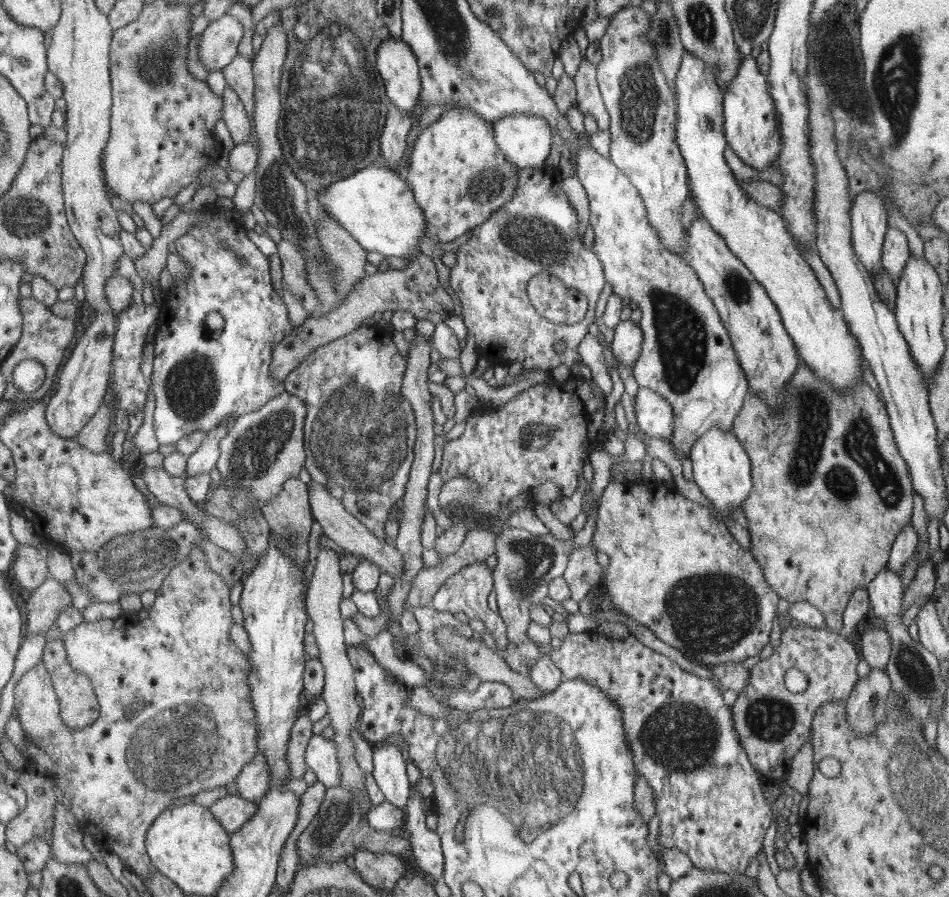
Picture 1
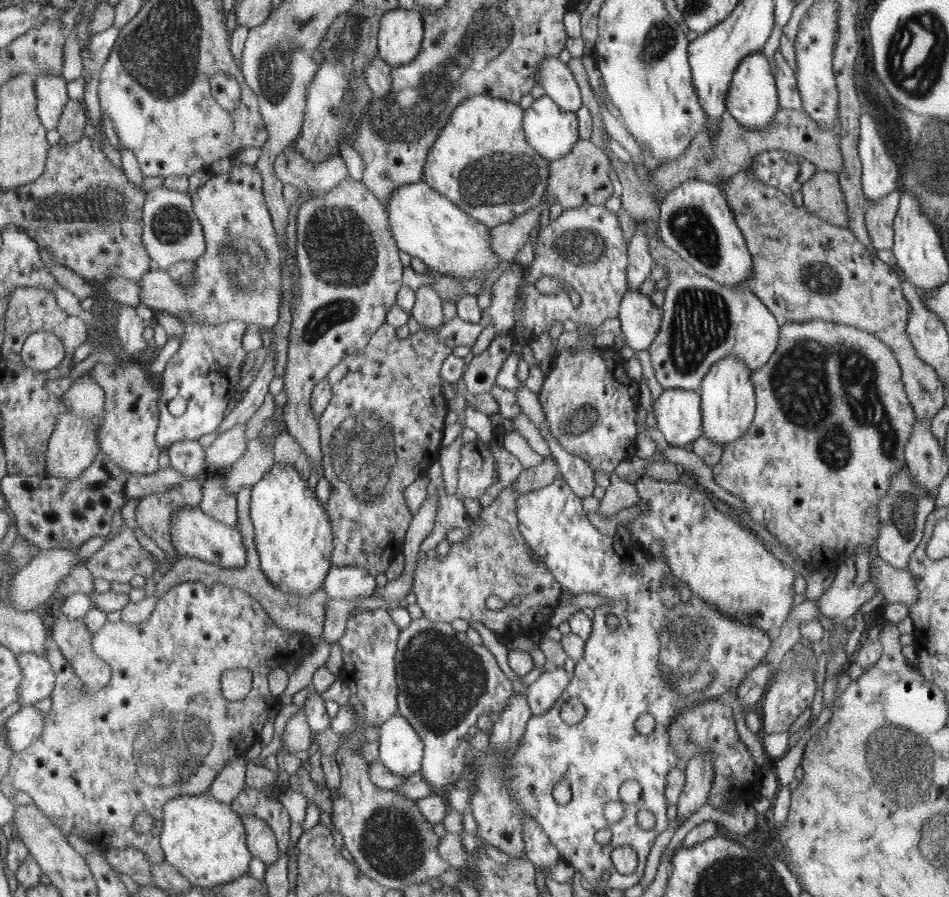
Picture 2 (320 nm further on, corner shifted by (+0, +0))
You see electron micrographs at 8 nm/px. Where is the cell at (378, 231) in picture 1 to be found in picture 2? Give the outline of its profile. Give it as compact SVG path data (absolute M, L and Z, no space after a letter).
M424 181L400 187L386 207L392 236L400 250L420 258L432 271L458 279L474 279L487 278L498 268L501 260L492 248L491 228Z

